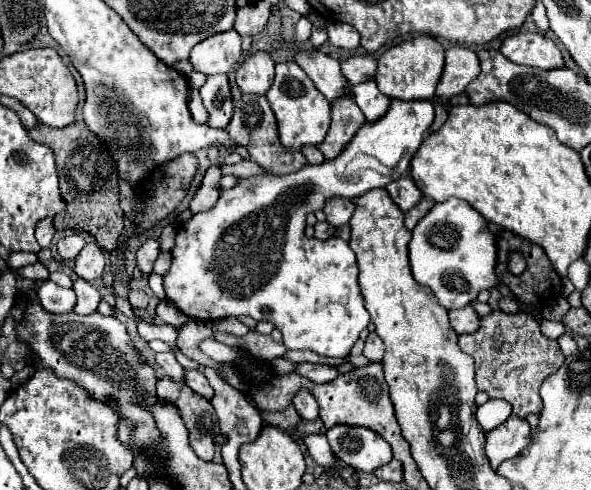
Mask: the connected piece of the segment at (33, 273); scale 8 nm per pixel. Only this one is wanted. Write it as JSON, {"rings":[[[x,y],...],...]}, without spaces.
{"rings":[[[34,263],[34,265],[24,265],[18,269],[18,275],[24,277],[24,279],[30,279],[30,281],[36,281],[36,279],[48,279],[48,269],[42,265],[42,263]]]}

